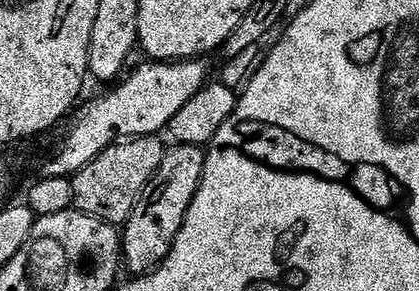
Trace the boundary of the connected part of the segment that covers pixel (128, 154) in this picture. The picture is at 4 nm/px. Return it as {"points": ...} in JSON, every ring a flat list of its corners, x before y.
{"points":[[153,136,117,140,101,154,94,156,94,160,86,164,86,168,71,175,74,188,73,207,103,222,127,222,146,184,150,184,154,172,158,172,158,164,162,164,162,156,166,149,166,143,162,139,163,137]]}

